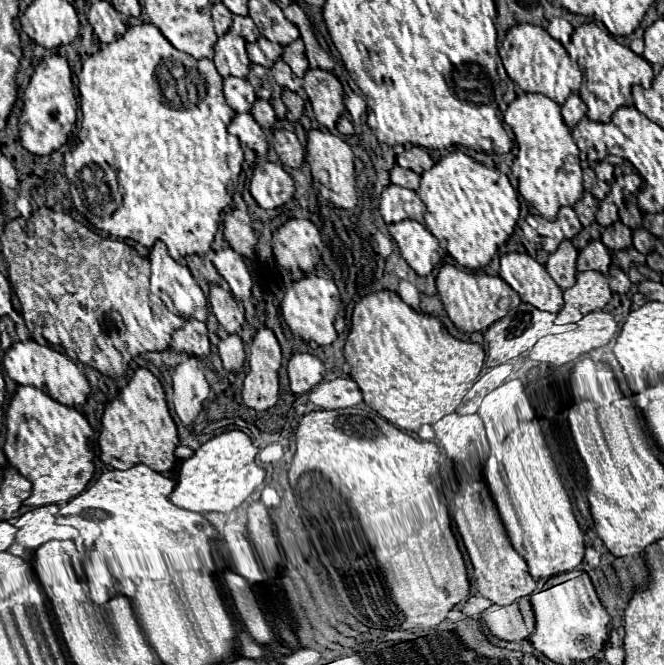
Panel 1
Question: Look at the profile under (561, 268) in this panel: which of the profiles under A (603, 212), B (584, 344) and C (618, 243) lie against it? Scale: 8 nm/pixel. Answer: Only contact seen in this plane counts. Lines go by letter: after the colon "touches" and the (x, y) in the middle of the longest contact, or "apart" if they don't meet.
A: apart
B: apart
C: apart

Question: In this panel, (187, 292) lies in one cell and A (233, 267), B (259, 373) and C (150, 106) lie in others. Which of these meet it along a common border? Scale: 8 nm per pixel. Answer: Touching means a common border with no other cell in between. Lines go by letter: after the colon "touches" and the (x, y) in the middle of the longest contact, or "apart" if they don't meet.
A: apart
B: apart
C: touches (167, 250)

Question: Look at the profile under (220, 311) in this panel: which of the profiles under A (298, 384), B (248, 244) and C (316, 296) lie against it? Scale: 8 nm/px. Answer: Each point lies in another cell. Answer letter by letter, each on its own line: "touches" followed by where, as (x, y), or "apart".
A: apart
B: apart
C: apart

